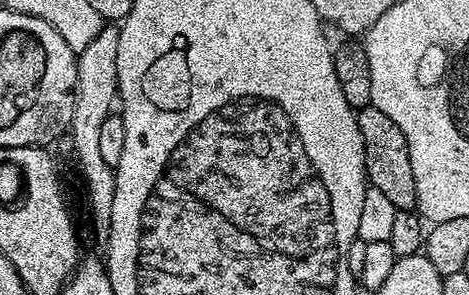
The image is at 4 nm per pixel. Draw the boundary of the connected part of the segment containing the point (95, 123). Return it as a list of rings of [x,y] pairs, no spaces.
[[[104,24],[101,35],[77,55],[77,87],[75,106],[69,130],[79,169],[87,180],[87,209],[91,212],[91,229],[99,247],[109,243],[109,231],[113,223],[113,195],[115,194],[115,170],[101,159],[100,132],[107,117],[112,116],[117,105],[119,84],[117,83],[117,39],[118,28],[114,24]]]

